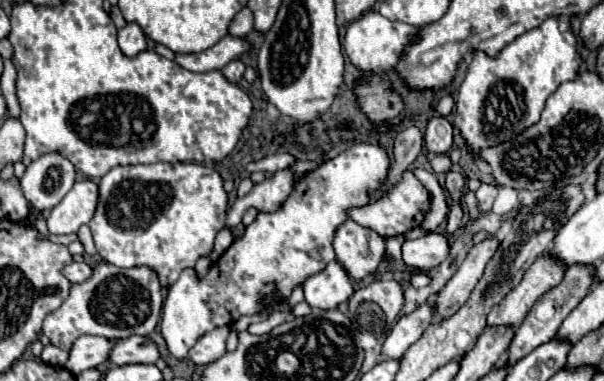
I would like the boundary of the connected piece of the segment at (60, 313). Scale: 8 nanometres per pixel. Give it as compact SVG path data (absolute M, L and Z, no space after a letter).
M106 262L94 266L94 274L90 280L82 284L74 284L70 290L70 298L48 314L42 324L42 332L50 338L50 344L70 350L74 340L84 334L106 336L106 338L128 338L132 334L148 336L158 320L162 310L162 288L154 270L130 268L118 270Z

